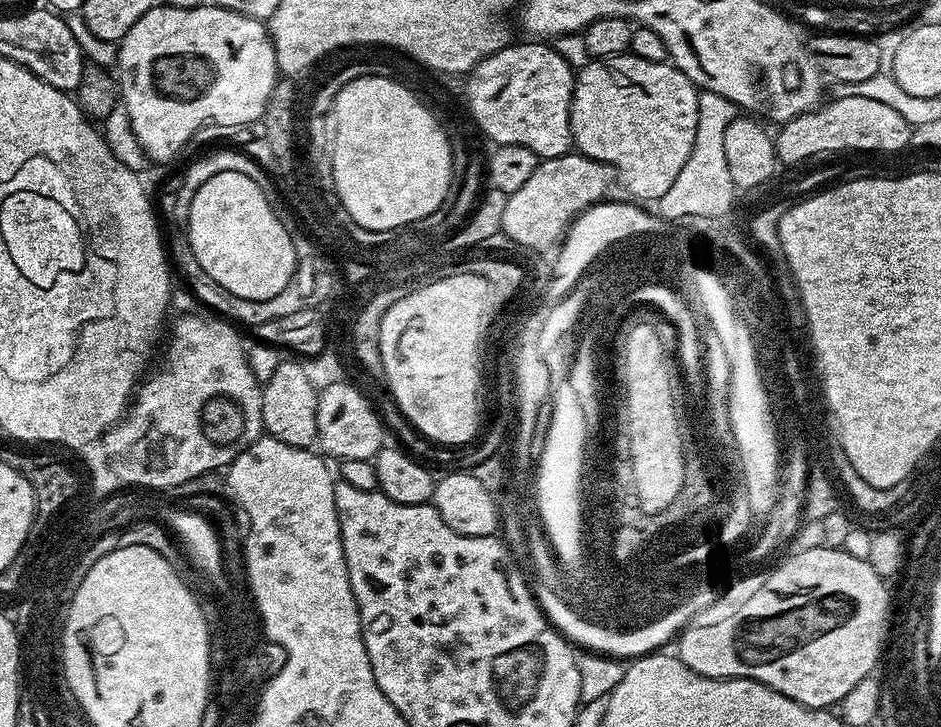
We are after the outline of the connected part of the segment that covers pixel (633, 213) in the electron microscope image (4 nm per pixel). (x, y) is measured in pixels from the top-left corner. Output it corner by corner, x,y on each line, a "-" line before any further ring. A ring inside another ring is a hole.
604,200
592,205
576,217
565,233
565,238
558,250
560,252
553,261
552,279
547,284
547,289
552,290
553,299
559,300
566,297
582,279
585,271
594,263
595,258
605,253
615,243
624,240
628,232
646,230
646,222
650,222
654,214
647,209
638,208
640,206
635,203
632,204

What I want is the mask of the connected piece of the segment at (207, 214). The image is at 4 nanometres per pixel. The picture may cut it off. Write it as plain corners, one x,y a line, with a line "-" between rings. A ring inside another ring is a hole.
216,176
187,212
192,220
192,244
204,260
204,268
240,296
272,296
292,272
296,251
269,198
267,191
256,192
244,176

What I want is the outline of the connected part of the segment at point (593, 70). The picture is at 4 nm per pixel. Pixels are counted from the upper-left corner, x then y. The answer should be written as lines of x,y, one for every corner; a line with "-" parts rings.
633,54
589,59
575,73
572,85
570,126
575,151
608,165
615,175
617,172
621,182
637,196
637,201
659,201
660,196
674,186
678,170
682,170
682,166
686,166
686,158
690,158
694,134
698,130
699,97
696,85
671,62
647,61

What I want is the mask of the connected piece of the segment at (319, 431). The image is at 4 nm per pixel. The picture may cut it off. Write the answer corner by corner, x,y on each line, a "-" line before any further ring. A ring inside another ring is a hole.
350,382
328,386
316,398
316,434
319,447
324,447
337,461
346,458
372,460
385,447
384,428
372,404

